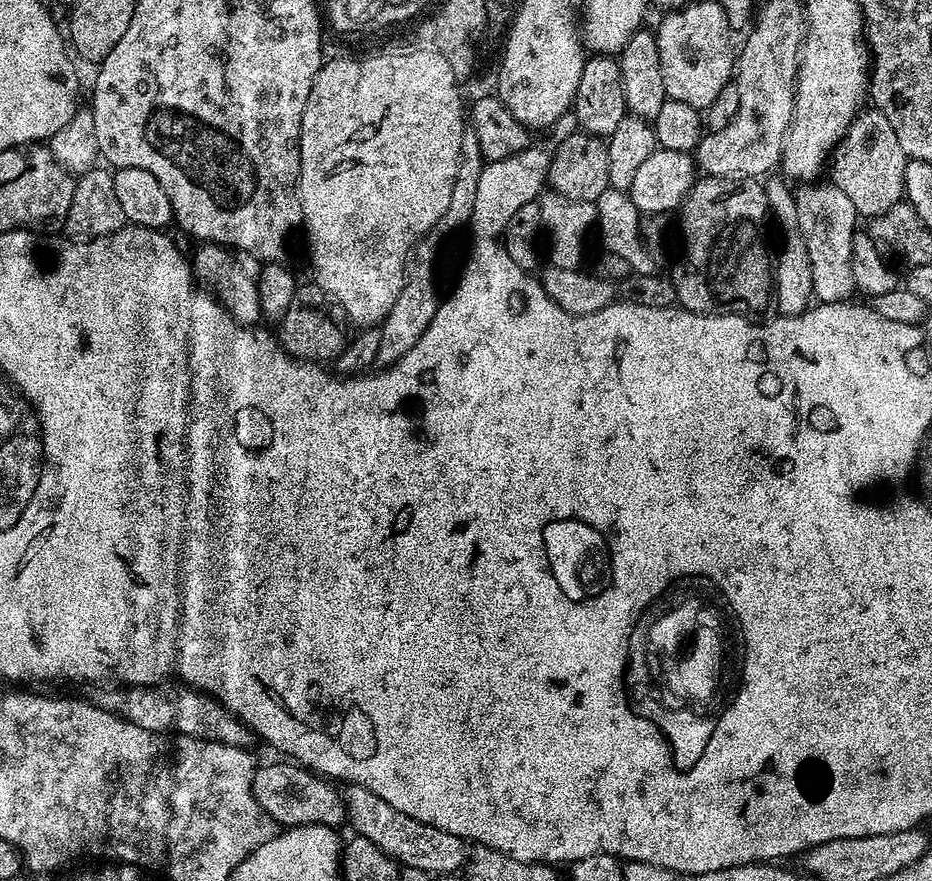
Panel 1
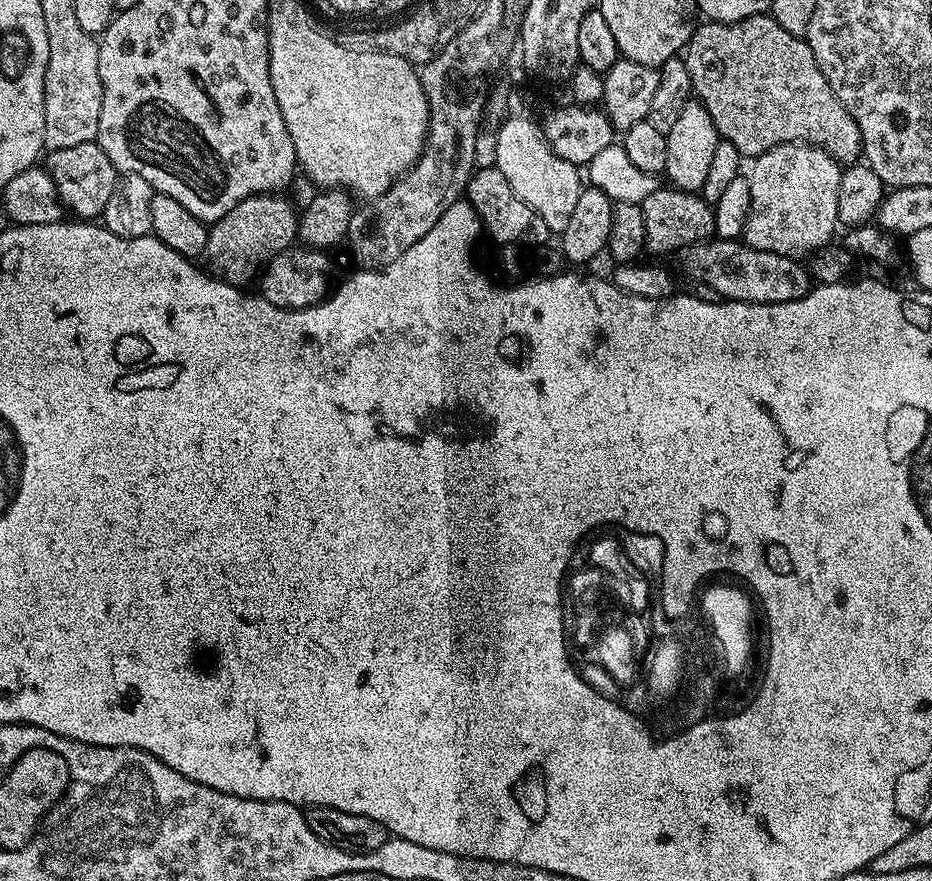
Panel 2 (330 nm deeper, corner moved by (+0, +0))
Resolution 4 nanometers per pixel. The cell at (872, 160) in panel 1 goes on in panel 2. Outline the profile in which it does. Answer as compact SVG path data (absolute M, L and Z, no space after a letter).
M771 14L751 16L733 24L704 22L704 25L701 28L699 25L693 31L692 37L688 39L688 47L684 49L682 59L685 62L686 70L689 71L695 99L706 106L706 110L710 114L710 122L714 122L720 139L729 140L740 152L741 157L755 158L761 156L767 148L773 148L779 144L812 144L816 148L823 150L826 154L833 156L842 166L853 165L861 159L864 143L862 142L862 134L858 130L858 124L854 122L854 118L850 118L846 106L842 106L842 102L838 102L834 90L830 90L830 82L826 82L826 74L822 74L822 70L810 50L807 39L804 36L795 36L794 34L790 34L789 31L784 30Z

